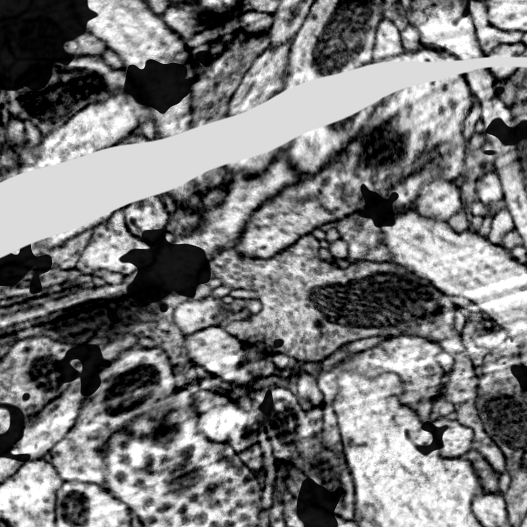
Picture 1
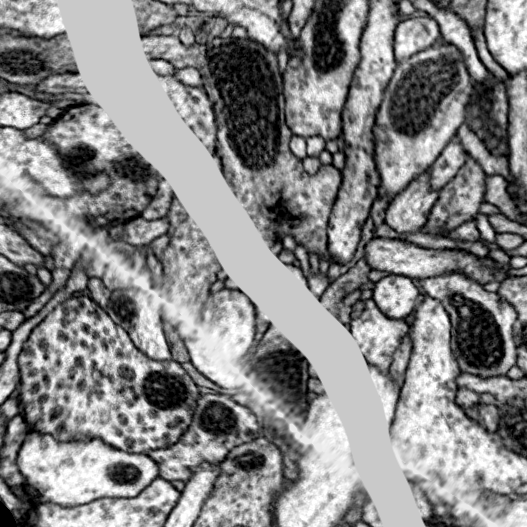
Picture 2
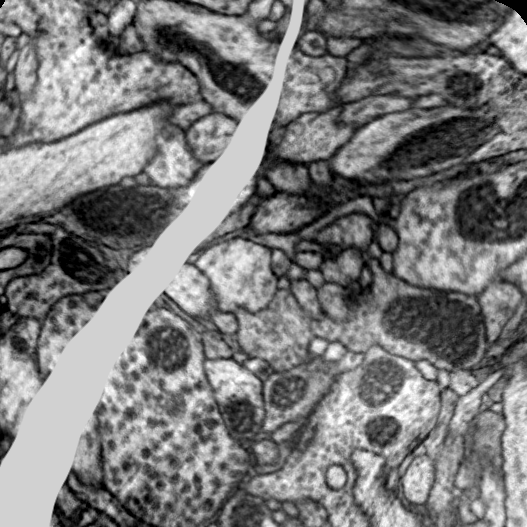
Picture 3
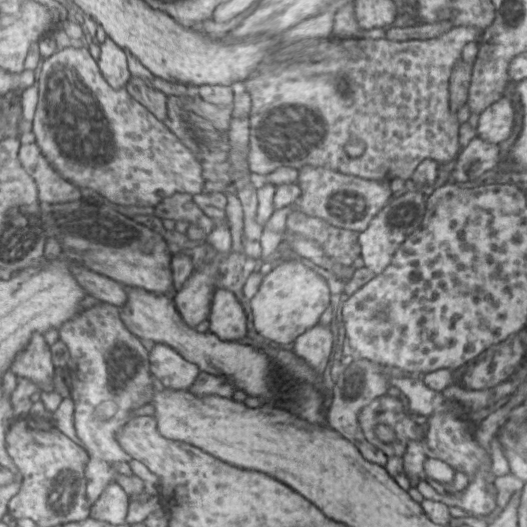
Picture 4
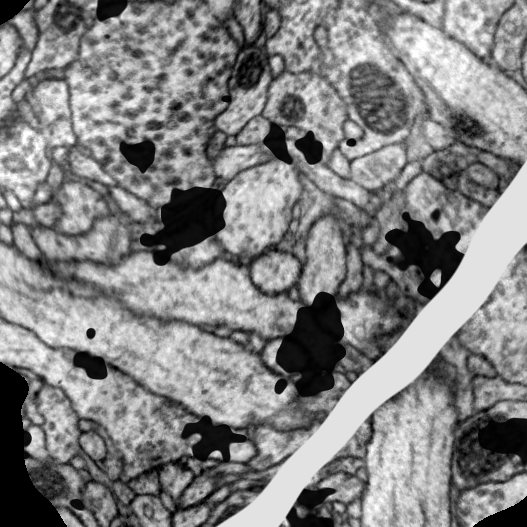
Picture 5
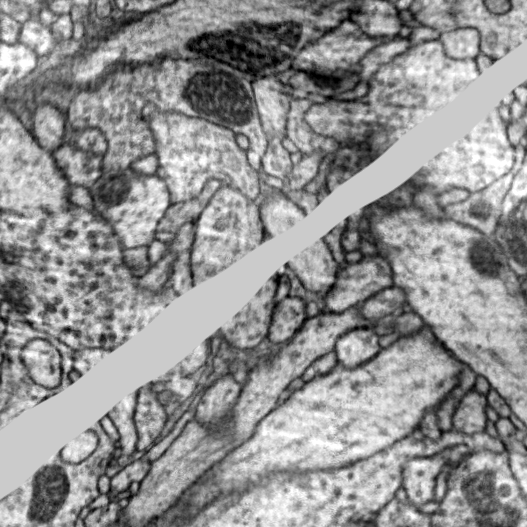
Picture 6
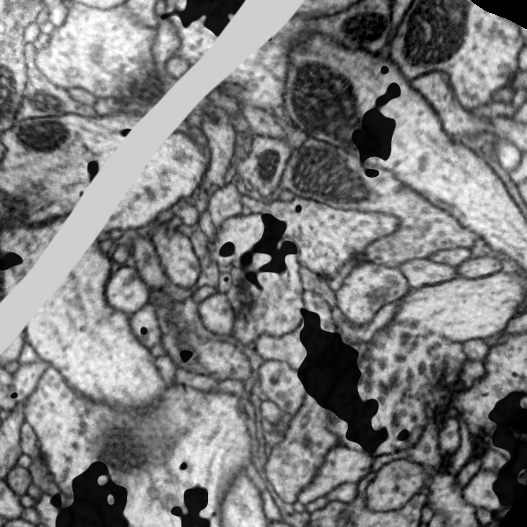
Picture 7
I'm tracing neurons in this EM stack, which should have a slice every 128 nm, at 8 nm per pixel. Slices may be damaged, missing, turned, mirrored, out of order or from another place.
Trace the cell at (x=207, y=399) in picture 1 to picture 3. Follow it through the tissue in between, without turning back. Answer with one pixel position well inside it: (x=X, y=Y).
(x=237, y=392)

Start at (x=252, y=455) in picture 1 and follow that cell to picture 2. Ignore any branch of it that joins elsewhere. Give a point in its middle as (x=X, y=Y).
(x=101, y=295)

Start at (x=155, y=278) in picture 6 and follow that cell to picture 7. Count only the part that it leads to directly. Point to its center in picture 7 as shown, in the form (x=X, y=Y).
(x=290, y=466)

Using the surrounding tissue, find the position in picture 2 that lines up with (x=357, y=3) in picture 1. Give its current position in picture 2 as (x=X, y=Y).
(x=460, y=53)

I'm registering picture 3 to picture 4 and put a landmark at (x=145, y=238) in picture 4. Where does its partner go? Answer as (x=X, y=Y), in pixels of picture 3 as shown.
(x=376, y=179)

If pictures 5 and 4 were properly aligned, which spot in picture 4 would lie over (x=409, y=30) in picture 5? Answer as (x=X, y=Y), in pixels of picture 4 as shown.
(x=339, y=47)

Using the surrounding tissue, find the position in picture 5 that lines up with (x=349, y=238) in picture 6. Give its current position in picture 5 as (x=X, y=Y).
(x=368, y=272)

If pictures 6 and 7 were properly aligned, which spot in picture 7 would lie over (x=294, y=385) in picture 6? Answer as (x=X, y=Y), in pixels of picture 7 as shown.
(x=165, y=362)

